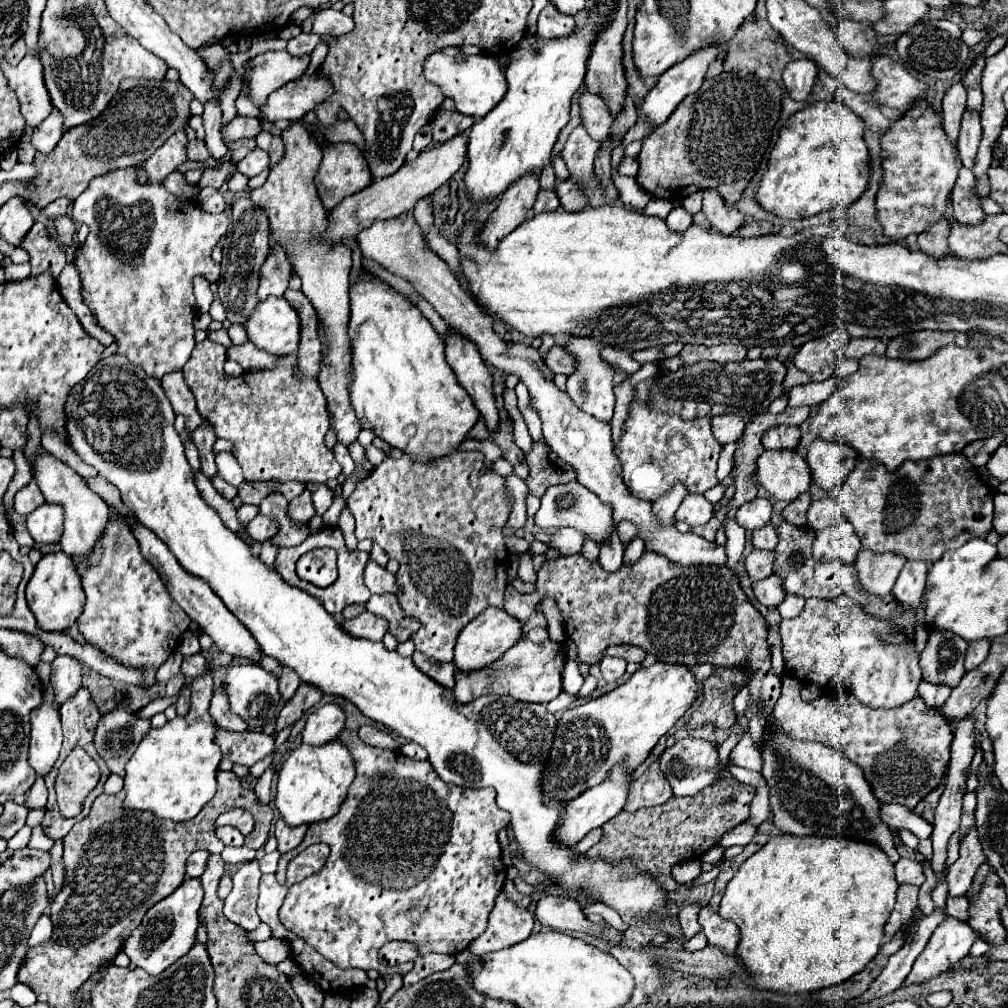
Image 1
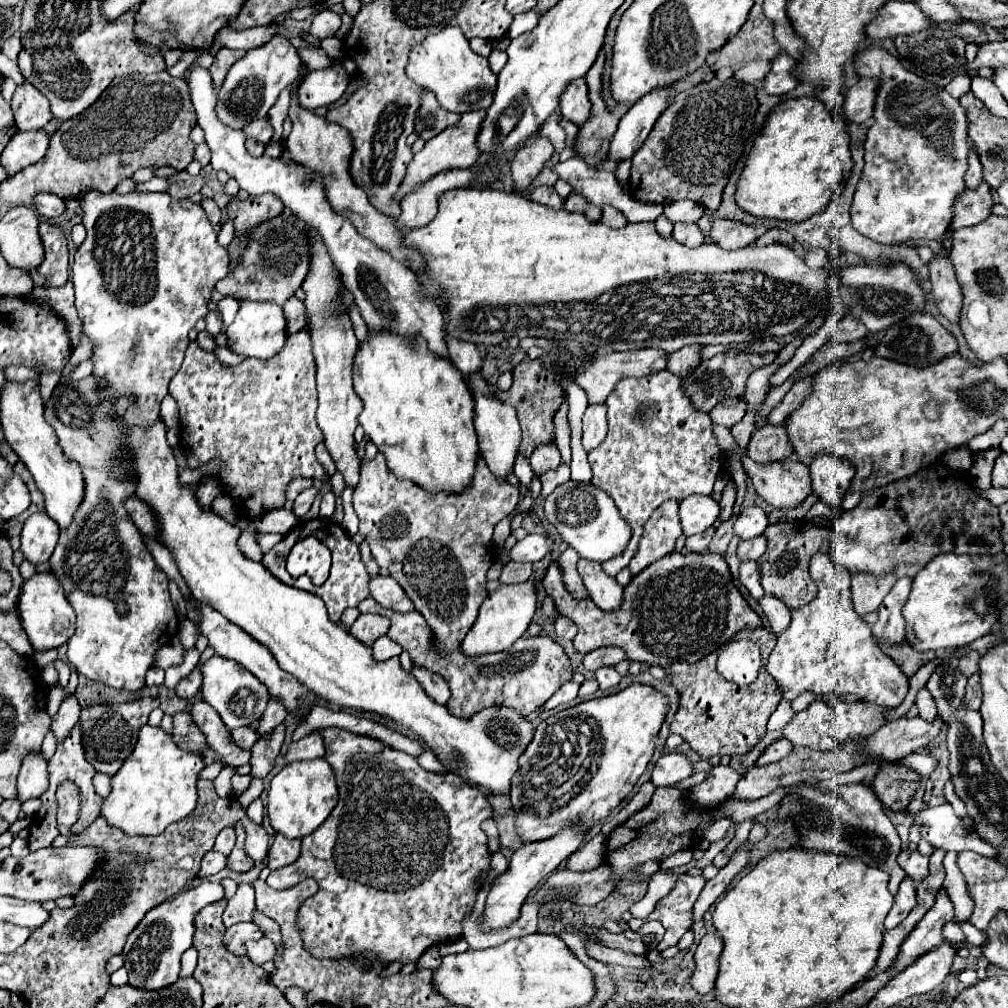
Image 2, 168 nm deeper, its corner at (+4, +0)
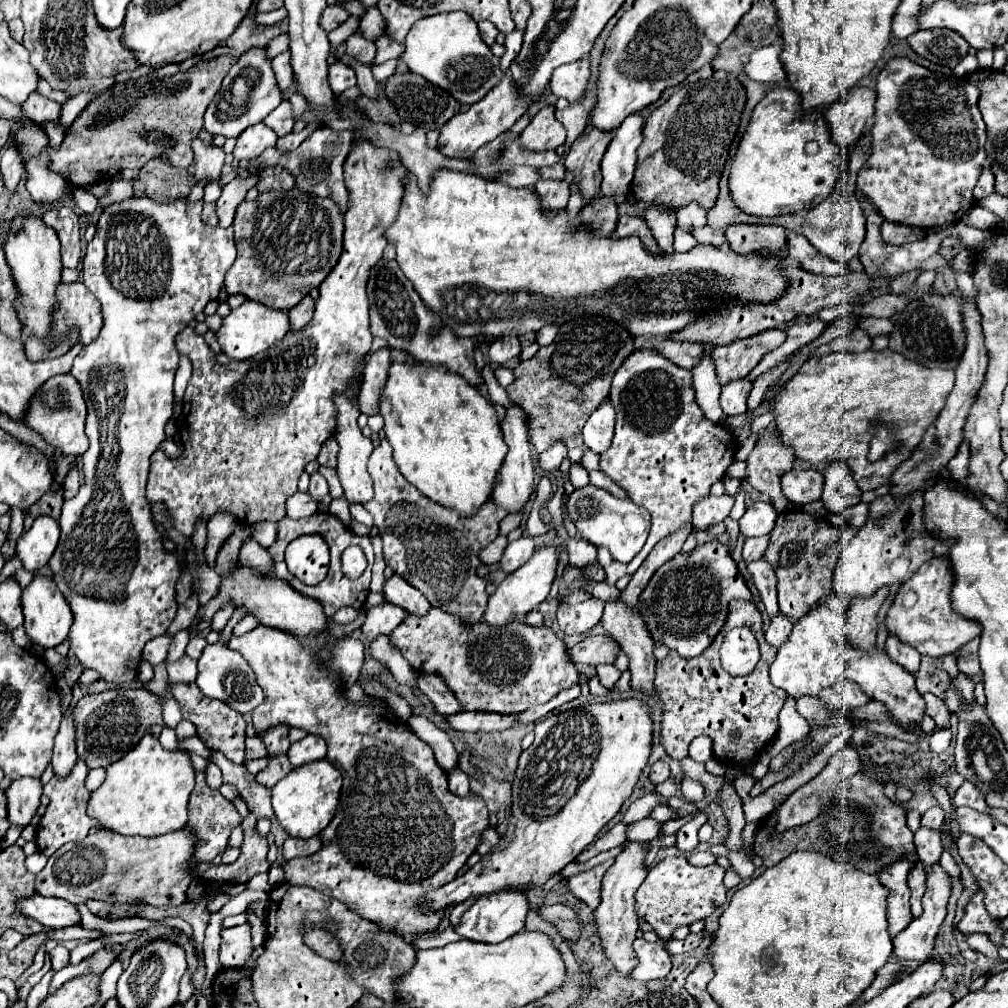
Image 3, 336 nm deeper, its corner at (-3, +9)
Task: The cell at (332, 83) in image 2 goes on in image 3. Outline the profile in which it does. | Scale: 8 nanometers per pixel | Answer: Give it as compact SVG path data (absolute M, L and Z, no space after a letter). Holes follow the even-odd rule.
M334 62L328 68L328 84L334 94L342 94L346 88L352 88L356 84L354 70L342 62Z

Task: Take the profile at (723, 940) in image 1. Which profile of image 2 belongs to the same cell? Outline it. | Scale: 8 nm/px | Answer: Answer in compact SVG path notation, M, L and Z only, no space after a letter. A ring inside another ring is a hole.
M717 933L705 935L695 951L695 969L691 973L691 987L699 995L707 995L713 991L715 975L717 975L717 959L721 955L723 943Z

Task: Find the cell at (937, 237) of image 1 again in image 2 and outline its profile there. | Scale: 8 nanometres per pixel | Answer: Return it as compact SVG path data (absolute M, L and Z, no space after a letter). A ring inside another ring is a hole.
M949 255L933 257L929 263L931 271L931 295L939 307L939 313L949 323L959 323L959 309L963 305L963 293L955 279L953 265L949 261Z

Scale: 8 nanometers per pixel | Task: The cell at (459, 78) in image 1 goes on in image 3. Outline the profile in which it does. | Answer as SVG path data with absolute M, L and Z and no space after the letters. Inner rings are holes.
M444 12L418 20L406 36L406 50L402 58L408 62L412 72L448 90L464 106L482 100L504 78L500 60L480 38L476 22L470 20L466 12Z

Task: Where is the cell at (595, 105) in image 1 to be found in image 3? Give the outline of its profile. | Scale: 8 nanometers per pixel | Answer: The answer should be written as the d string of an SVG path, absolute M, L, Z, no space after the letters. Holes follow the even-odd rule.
M578 60L558 66L550 78L550 90L558 98L566 98L570 104L582 100L590 80L590 60Z

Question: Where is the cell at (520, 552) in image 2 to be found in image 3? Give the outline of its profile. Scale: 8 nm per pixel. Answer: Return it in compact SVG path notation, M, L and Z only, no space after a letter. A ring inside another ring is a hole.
M522 536L522 538L510 542L506 546L506 550L504 550L502 560L500 560L500 568L504 572L508 572L508 574L514 572L516 568L524 566L532 558L534 550L536 550L536 544L534 544L534 540L530 536Z

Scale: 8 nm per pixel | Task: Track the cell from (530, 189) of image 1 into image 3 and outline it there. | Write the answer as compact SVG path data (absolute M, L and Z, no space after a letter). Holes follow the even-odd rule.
M554 106L542 108L520 134L520 146L530 152L556 150L566 140L564 126L554 116Z

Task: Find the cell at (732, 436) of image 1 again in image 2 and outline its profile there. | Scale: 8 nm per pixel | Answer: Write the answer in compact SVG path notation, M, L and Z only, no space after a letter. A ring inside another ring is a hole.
M727 397L727 401L719 401L719 405L715 405L715 409L711 409L711 419L717 425L723 427L733 427L737 421L743 419L747 411L747 401L745 397Z

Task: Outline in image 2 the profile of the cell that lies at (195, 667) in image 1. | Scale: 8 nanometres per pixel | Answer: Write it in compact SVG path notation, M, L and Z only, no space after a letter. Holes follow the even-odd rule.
M177 637L169 645L163 645L163 649L159 649L159 653L155 653L155 667L161 667L161 669L179 665L181 661L183 661L183 647Z

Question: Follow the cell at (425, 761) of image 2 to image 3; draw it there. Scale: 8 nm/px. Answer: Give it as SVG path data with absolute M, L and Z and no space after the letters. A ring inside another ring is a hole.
M456 766L452 770L446 772L448 774L448 784L450 784L450 790L456 794L456 796L466 796L468 790L470 790L470 778Z

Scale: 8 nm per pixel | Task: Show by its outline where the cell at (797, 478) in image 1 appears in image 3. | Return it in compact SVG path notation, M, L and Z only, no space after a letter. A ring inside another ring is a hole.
M814 468L800 472L790 470L782 476L782 492L796 506L804 506L808 502L820 500L822 484L824 484L824 476Z

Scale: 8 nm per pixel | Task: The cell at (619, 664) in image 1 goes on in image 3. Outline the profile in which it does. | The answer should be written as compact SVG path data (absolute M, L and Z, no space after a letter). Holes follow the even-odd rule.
M600 664L600 666L596 666L596 672L598 672L600 682L606 688L614 688L616 682L620 680L620 670L614 664Z

